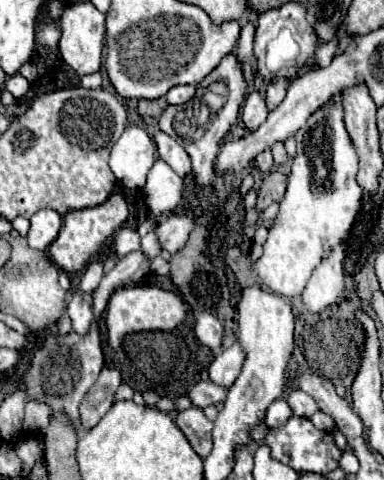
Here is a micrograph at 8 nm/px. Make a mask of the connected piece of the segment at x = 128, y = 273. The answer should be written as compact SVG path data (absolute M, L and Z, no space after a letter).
M133 251L121 259L103 279L97 291L93 293L93 315L99 317L113 291L121 287L136 285L150 272L151 259L147 259L140 251Z

